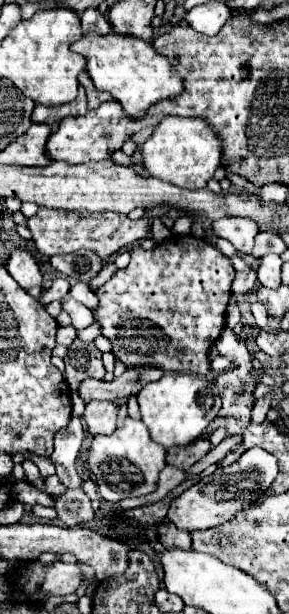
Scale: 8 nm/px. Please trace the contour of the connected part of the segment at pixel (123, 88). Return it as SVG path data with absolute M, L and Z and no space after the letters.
M84 35L80 41L72 43L72 51L86 57L86 71L92 77L98 91L110 93L116 101L120 101L124 113L128 117L142 117L148 113L152 105L162 99L180 95L184 91L184 79L176 75L176 69L164 55L160 55L150 43L142 39L134 39L130 35Z

